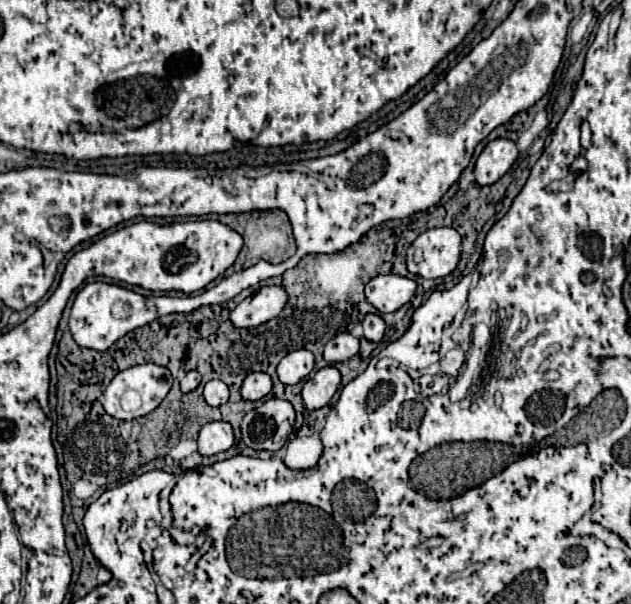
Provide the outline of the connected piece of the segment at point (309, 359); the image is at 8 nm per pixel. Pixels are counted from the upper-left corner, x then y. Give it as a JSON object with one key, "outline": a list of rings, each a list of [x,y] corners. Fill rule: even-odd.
{"outline":[[[309,350],[289,352],[277,366],[279,380],[283,384],[297,384],[311,374],[313,364],[315,364],[315,360],[313,360],[313,354]]]}

